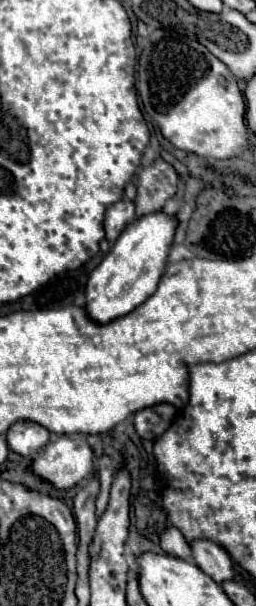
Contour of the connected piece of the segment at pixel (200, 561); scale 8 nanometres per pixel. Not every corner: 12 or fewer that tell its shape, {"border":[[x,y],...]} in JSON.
{"border":[[190,541],[194,563],[216,583],[234,579],[218,543]]}

